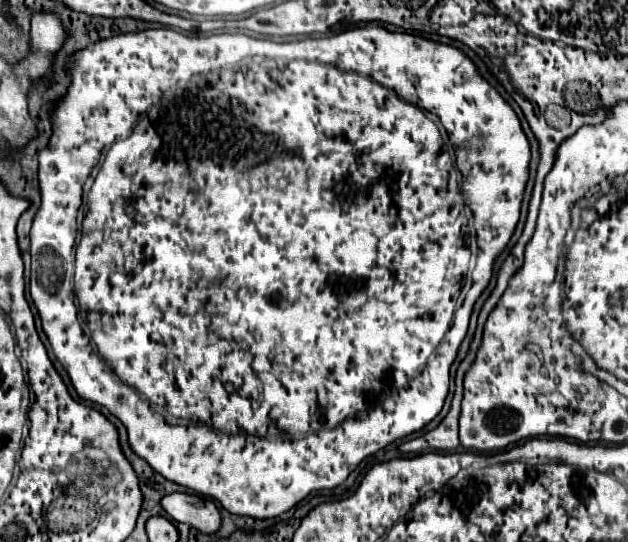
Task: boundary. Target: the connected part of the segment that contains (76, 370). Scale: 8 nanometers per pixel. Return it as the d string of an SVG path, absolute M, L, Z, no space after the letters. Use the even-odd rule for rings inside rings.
M369 23L369 25L363 25L363 27L355 27L355 29L349 29L349 31L343 31L343 33L339 33L339 35L327 35L327 36L323 36L323 37L320 37L320 38L316 38L316 39L315 39L315 38L308 38L308 39L303 39L303 40L301 40L301 41L293 41L293 40L292 40L292 38L291 38L291 37L293 37L293 36L294 36L294 37L295 37L295 38L300 38L300 37L306 37L306 36L315 36L315 35L321 35L321 34L327 34L327 33L313 33L313 35L283 35L283 37L279 37L279 35L261 35L261 33L255 33L255 31L251 31L251 29L247 29L247 33L246 33L246 34L245 34L245 33L244 33L244 32L243 32L243 33L241 33L241 32L238 32L238 31L237 31L237 29L236 29L236 27L221 27L221 29L213 29L213 31L201 31L201 29L197 29L197 31L193 31L193 29L191 29L191 30L192 30L192 37L189 37L189 35L188 35L188 34L183 34L183 33L182 33L182 31L173 31L173 28L174 28L174 27L173 27L173 25L163 25L163 26L164 26L164 27L160 27L160 28L158 28L158 29L145 29L145 31L135 31L135 33L119 33L119 35L113 35L113 37L107 37L107 39L101 39L101 41L97 41L97 43L91 43L91 45L89 45L89 47L85 47L85 49L79 49L79 51L75 51L75 53L73 53L73 55L71 55L71 63L67 63L67 69L69 69L69 81L71 81L71 83L69 83L69 89L67 89L67 93L65 93L65 95L63 95L63 97L61 97L61 99L59 99L59 101L57 101L57 103L55 103L55 109L53 109L53 111L51 111L51 127L53 127L53 135L51 135L51 139L49 139L49 145L47 145L47 147L45 147L45 149L41 149L41 151L39 151L39 171L37 171L37 179L39 179L39 191L41 191L41 207L39 207L39 211L37 211L37 213L35 213L35 219L33 219L33 227L31 227L31 235L29 235L29 237L31 237L31 263L33 263L33 269L31 269L31 297L33 297L33 303L35 303L35 305L37 305L37 311L39 311L39 315L41 315L41 323L43 323L43 331L45 331L45 335L47 335L47 339L49 339L49 343L51 343L51 347L53 347L53 353L55 353L55 357L57 357L57 359L59 359L59 361L61 361L61 365L63 365L63 367L65 367L65 371L67 371L67 373L69 373L69 377L71 377L71 381L73 381L73 387L75 387L75 391L77 391L77 395L79 395L79 397L81 397L81 399L89 399L89 401L93 401L93 403L99 403L99 405L103 405L103 407L107 407L107 409L109 409L109 411L111 411L111 413L113 413L113 415L115 415L115 417L117 417L117 419L119 419L119 421L121 421L121 423L123 423L123 425L125 425L125 427L127 427L127 433L129 433L129 443L131 443L131 447L133 447L133 451L135 451L135 453L137 453L137 455L139 455L139 457L143 457L143 459L147 459L147 463L149 463L149 465L151 465L151 467L153 467L153 469L155 469L155 471L159 471L159 475L163 475L163 477L165 477L165 479L169 479L169 481L175 481L175 483L179 483L179 485L183 485L183 487L189 487L189 489L191 489L191 491L195 491L195 493L201 493L201 495L207 495L207 497L213 497L213 499L217 499L217 501L219 501L219 503L221 503L221 505L223 505L223 507L225 507L225 509L227 509L227 511L229 511L229 513L235 513L235 515L247 515L247 517L255 517L255 519L275 519L275 517L279 517L279 515L281 515L281 513L285 513L285 511L289 511L289 509L291 509L291 507L293 507L293 505L297 505L297 503L299 503L299 501L303 501L303 499L305 499L305 497L307 497L307 495L309 495L309 493L311 493L311 491L319 491L319 489L335 489L335 487L339 487L339 485L343 485L343 483L345 483L345 479L347 479L347 477L349 477L349 473L351 473L351 471L353 471L353 469L355 469L355 467L357 467L357 465L359 465L359 463L361 463L361 461L363 461L363 459L365 459L365 457L367 457L367 455L373 455L373 453L375 453L375 451L379 451L379 449L383 449L383 447L387 447L387 445L389 445L389 443L393 443L393 441L395 441L395 439L401 439L401 437L407 437L407 435L411 435L411 433L415 433L415 431L419 431L419 429L423 429L423 427L425 427L425 425L427 425L427 423L429 423L429 421L431 421L431 419L435 419L435 417L437 417L437 415L439 415L439 411L441 411L441 409L443 409L443 403L445 403L445 397L447 397L447 393L449 393L449 369L451 369L451 363L453 363L453 361L455 361L455 357L457 357L457 351L459 351L459 345L461 345L461 341L463 341L463 337L465 337L465 333L467 333L467 327L469 327L469 317L471 317L471 311L473 311L473 305L475 305L475 301L477 301L477 299L479 299L479 295L481 295L481 293L483 293L483 291L485 291L485 289L487 289L487 285L489 285L489 281L491 281L491 275L493 275L493 265L495 265L495 259L497 259L497 257L499 257L499 255L501 255L501 251L503 251L503 249L505 249L505 247L507 247L507 243L509 243L509 239L511 239L511 235L513 235L513 231L515 231L515 227L517 227L517 223L519 223L519 211L521 211L521 201L523 201L523 193L525 193L525 185L527 185L527 179L529 179L529 161L531 161L531 147L529 147L529 141L527 141L527 137L525 137L525 133L523 133L523 129L521 129L521 123L519 123L519 117L517 117L517 113L515 113L515 111L513 111L513 107L511 107L511 105L509 105L509 103L507 103L507 101L505 101L505 99L503 99L503 97L501 97L501 95L499 95L499 93L497 93L497 89L495 89L495 87L491 87L491 85L489 85L489 83L487 83L487 81L485 81L485 79L483 79L483 77L481 77L481 75L479 75L479 71L477 71L477 67L475 67L475 63L473 63L473 61L471 61L471 59L469 59L469 57L467 57L467 55L465 55L465 53L463 53L463 51L461 51L461 49L459 49L459 47L453 47L453 45L447 45L447 43L441 43L441 41L433 41L433 39L425 39L425 37L419 37L419 35L411 35L411 33L403 33L403 31L391 31L391 29L385 29L385 27L383 27L383 25L373 25L373 23ZM255 55L261 55L261 57L271 57L271 59L245 59L245 57L255 57ZM337 67L343 67L343 71L353 71L353 77L351 77L351 75L349 75L349 77L347 77L347 79L349 79L349 81L345 81L345 75L343 75L343 83L353 83L353 99L351 99L351 97L347 97L347 101L345 101L345 99L343 99L343 107L341 107L341 69L337 69ZM215 69L219 69L219 73L217 73L217 77L215 77L215 81L207 81L207 77L205 77L205 75L203 75L203 73L201 73L201 75L199 75L199 71L215 71ZM419 107L423 107L423 109L425 109L425 111L429 111L429 113L435 113L435 115L437 115L437 117L439 117L439 119L441 119L441 123L443 123L443 127L445 127L445 131L447 131L447 135L449 135L449 143L451 143L451 145L463 145L463 147L461 147L461 149L465 149L465 163L467 163L467 167L461 167L461 165L463 165L463 163L461 163L461 161L455 161L455 165L457 165L457 167L455 167L455 165L453 165L453 161L451 161L451 155L449 155L449 151L447 151L447 149L445 149L445 143L443 143L443 139L441 139L441 133L439 133L439 129L437 129L437 125L435 125L435 123L433 123L433 121L431 121L431 119L429 119L429 117L427 117L427 115L425 115L425 111L423 111L423 109L419 109ZM103 149L107 149L107 151L105 151L105 161L103 161L103 167L101 167L101 169L99 169L99 173L97 173L97 177L95 177L95 183L93 183L93 189L91 189L91 193L89 193L89 201L87 201L87 207L85 207L85 217L83 217L83 223L81 223L81 228L79 228L79 225L78 225L78 223L77 223L77 215L78 215L78 212L79 212L79 209L80 209L80 208L81 208L81 206L82 206L82 205L83 205L83 201L81 201L81 195L83 195L83 183L85 183L85 181L87 181L87 177L89 177L89 175L91 175L91 171L93 171L93 165L97 165L97 161L99 161L99 157L101 157L101 151L103 151ZM465 203L467 203L467 205L469 205L469 209L471 209L471 211L473 211L473 221L475 221L475 217L485 217L485 219L491 219L491 217L493 217L493 221L485 221L485 219L479 219L479 221L475 221L475 237L477 237L477 245L479 245L479 251L477 251L477 265L475 265L475 271L473 271L473 273L471 273L471 277L473 277L473 283L471 283L471 289L469 289L469 291L467 291L467 295L465 295L465 299L463 299L463 305L461 305L461 309L457 309L457 311L455 311L455 303L457 303L457 299L459 299L459 293L461 293L461 289L463 289L463 285L465 285L465 281L467 281L467 271L469 271L469 255L471 255L471 251L469 251L469 247L467 247L467 243L465 243L465 227L467 227L467 213L465 213ZM233 437L243 437L243 441L245 441L245 447L243 447L243 449L239 449L239 451L229 451L229 453L225 453L225 451L219 451L219 449L217 449L217 445L221 445L221 443L225 443L225 441L231 441L231 439L233 439Z

